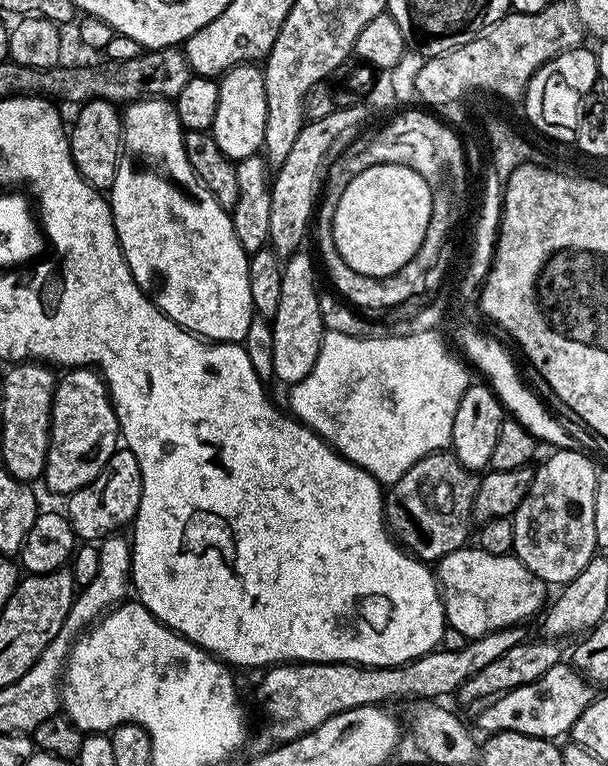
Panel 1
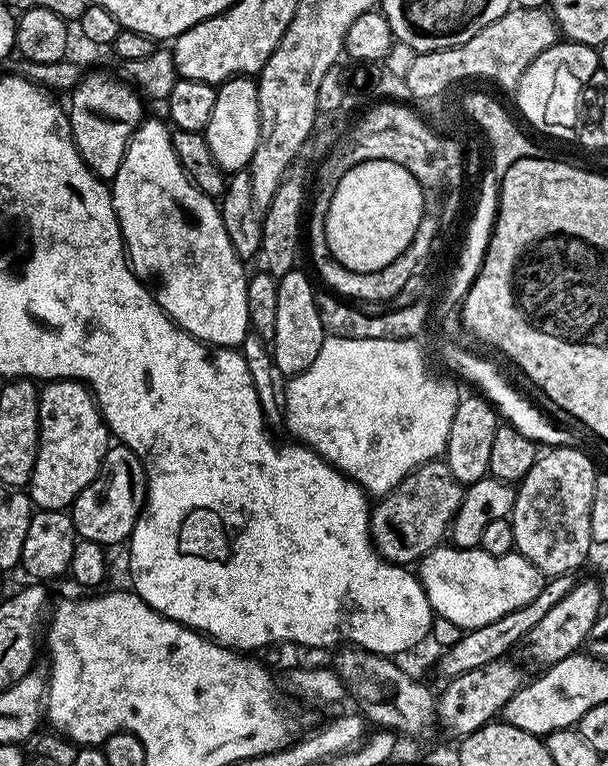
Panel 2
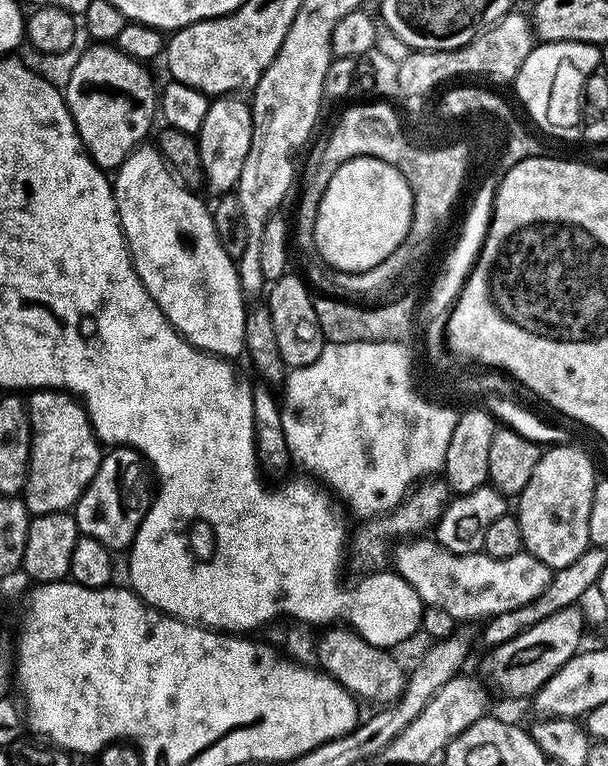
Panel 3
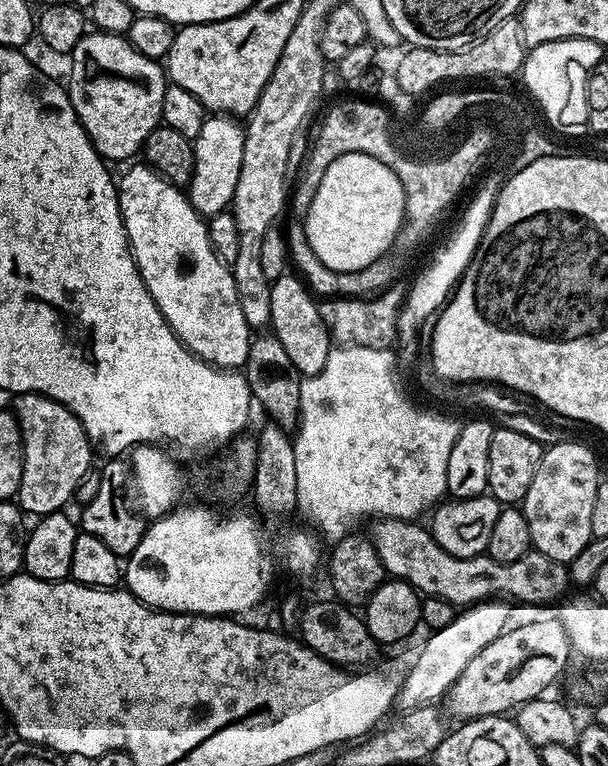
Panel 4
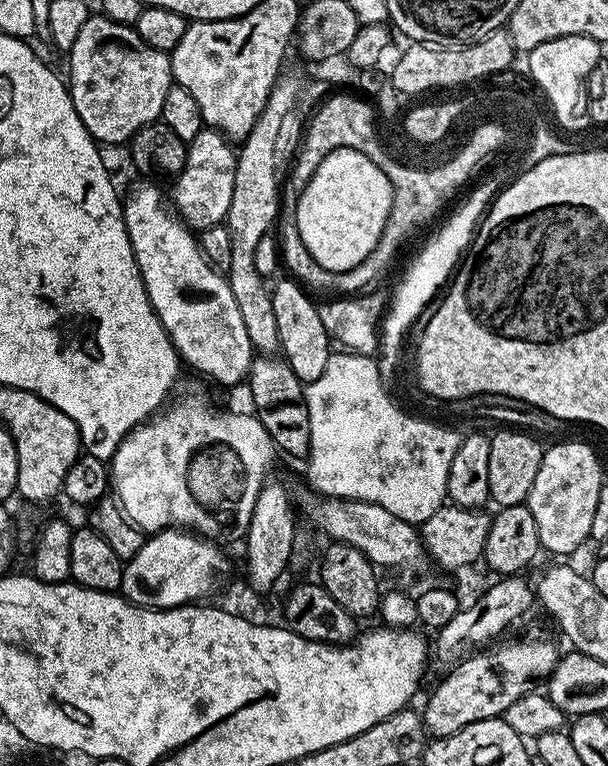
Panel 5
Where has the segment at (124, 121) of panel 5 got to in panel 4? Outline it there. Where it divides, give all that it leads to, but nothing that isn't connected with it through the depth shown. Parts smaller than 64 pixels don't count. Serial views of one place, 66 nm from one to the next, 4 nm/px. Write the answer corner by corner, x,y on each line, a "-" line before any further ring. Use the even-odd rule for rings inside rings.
99,30
85,31
78,46
74,46
70,60
72,69
68,72
66,91
94,150
108,162
128,159
131,161
131,156
135,152
137,155
143,149
148,135
162,123
160,103
166,87
166,72
161,61
146,58
146,54
138,54
127,35
119,36

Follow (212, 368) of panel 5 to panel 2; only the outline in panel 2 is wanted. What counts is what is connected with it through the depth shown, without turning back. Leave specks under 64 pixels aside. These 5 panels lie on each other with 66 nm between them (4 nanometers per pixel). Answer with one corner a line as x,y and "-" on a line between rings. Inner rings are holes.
148,118
141,123
130,138
118,174
110,181
112,205
124,236
128,262
138,279
150,282
160,309
178,327
209,346
236,348
250,333
245,265
227,236
217,201
192,185
186,170
182,170
182,164
178,162
178,154
172,149
169,125
161,120

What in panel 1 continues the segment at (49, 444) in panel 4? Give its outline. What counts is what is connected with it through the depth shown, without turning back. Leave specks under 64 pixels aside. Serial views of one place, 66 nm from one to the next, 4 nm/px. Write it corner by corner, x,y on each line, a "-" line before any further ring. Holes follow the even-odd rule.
74,368
63,375
56,381
52,399
50,446
42,480
48,483
50,491
67,494
98,478
102,466
116,453
122,437
104,377
95,368

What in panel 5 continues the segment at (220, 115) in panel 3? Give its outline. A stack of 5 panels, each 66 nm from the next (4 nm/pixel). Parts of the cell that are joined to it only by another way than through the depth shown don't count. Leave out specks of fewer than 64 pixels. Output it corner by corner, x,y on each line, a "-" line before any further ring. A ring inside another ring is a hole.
205,127
188,144
186,166
176,175
171,185
170,204
193,230
203,230
223,225
228,218
230,198
234,198
234,174
236,173
236,153
227,136

